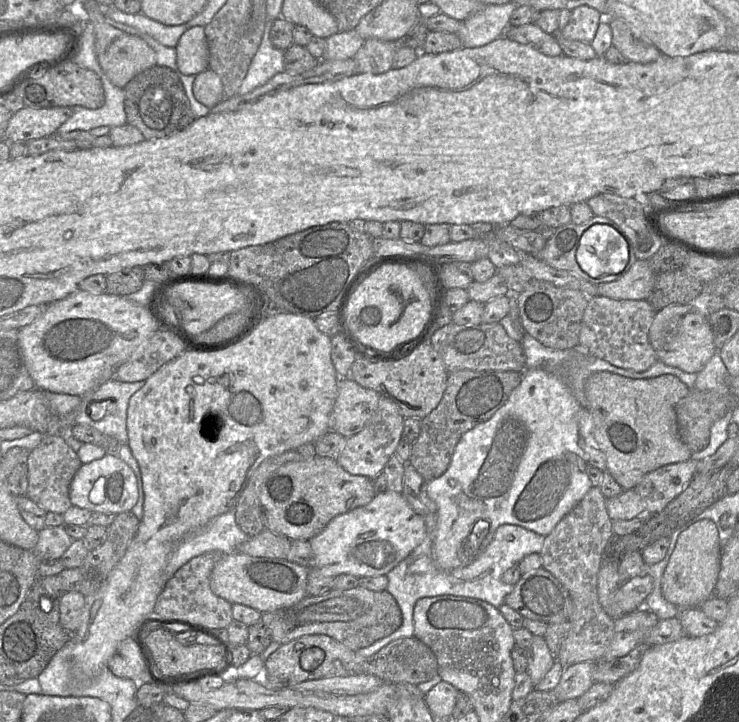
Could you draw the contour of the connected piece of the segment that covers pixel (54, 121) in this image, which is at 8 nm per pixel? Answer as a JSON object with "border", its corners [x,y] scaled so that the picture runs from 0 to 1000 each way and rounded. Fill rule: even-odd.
{"border":[[[32,148],[18,157],[4,195],[38,197],[73,187],[96,158],[97,151],[93,148],[55,151]]]}

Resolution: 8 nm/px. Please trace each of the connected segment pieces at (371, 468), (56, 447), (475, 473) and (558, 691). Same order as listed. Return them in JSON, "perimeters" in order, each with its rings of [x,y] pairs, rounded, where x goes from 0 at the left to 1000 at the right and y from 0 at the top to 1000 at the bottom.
{"perimeters":[[[[516,550],[510,569],[502,582],[483,601],[468,607],[464,622],[455,636],[459,644],[476,658],[490,658],[505,666],[514,657],[525,637],[535,629],[541,611],[548,578],[540,564],[528,553]]],[[[61,602],[54,615],[39,625],[34,639],[38,652],[35,687],[65,709],[88,711],[96,701],[95,670],[111,640],[78,602]]],[[[735,510],[709,511],[705,517],[706,525],[704,532],[693,542],[686,557],[662,582],[644,589],[624,605],[604,654],[587,665],[576,666],[578,684],[591,701],[585,765],[586,774],[595,788],[606,791],[621,787],[628,781],[627,762],[631,753],[633,753],[635,738],[643,726],[644,730],[650,729],[652,733],[650,745],[645,748],[647,766],[651,766],[660,756],[673,731],[681,726],[701,727],[739,744],[802,673],[794,655],[796,640],[793,629],[785,618],[781,579],[788,562],[773,543],[763,519],[760,519],[762,517],[763,512],[759,512],[756,518],[751,518],[750,515],[740,515]]],[[[786,917],[763,925],[756,947],[748,954],[755,974],[782,968],[804,946],[806,917]]]]}

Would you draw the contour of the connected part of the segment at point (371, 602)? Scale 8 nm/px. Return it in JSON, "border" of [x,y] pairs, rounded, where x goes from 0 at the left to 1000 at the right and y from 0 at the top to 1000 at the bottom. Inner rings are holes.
{"border":[[[488,812],[452,816],[433,825],[414,825],[403,835],[355,849],[353,861],[369,889],[386,892],[411,880],[438,878],[483,903],[535,875],[544,864],[544,848],[522,817],[503,819]]]}

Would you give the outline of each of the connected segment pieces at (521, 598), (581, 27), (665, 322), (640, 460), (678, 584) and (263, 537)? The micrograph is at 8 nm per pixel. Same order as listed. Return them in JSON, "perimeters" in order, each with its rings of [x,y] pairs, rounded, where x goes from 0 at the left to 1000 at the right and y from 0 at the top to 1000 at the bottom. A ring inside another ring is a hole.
{"perimeters":[[[[731,785],[721,791],[716,791],[712,795],[706,795],[704,803],[694,812],[694,817],[683,827],[682,835],[704,849],[709,856],[729,859],[742,864],[759,863],[767,859],[773,863],[775,850],[775,834],[773,825],[759,806],[737,787]]],[[[788,7],[773,14],[769,33],[759,42],[759,48],[771,55],[800,61],[811,33],[819,22],[805,11]]],[[[935,421],[905,422],[886,432],[880,450],[878,470],[892,500],[930,517],[949,514],[973,486],[966,478],[958,440],[940,431]]],[[[805,515],[792,529],[793,564],[804,582],[804,609],[819,629],[821,652],[846,677],[858,677],[878,654],[936,634],[919,601],[915,561],[934,539],[913,519],[858,525]]],[[[945,720],[924,734],[907,769],[896,798],[896,823],[916,841],[947,842],[961,828],[974,789],[976,755],[972,731],[965,722]]],[[[357,731],[322,758],[322,765],[342,771],[388,774],[394,748]]]]}

